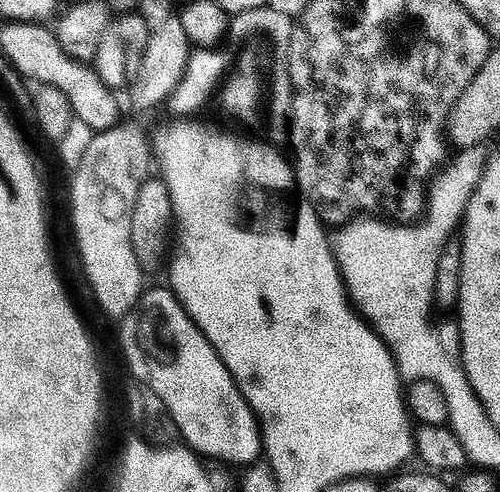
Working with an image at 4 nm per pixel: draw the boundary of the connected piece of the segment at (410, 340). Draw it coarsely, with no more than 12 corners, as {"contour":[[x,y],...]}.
{"contour":[[432,178],[423,219],[346,220],[331,237],[353,308],[413,379],[440,255],[461,223]]}

